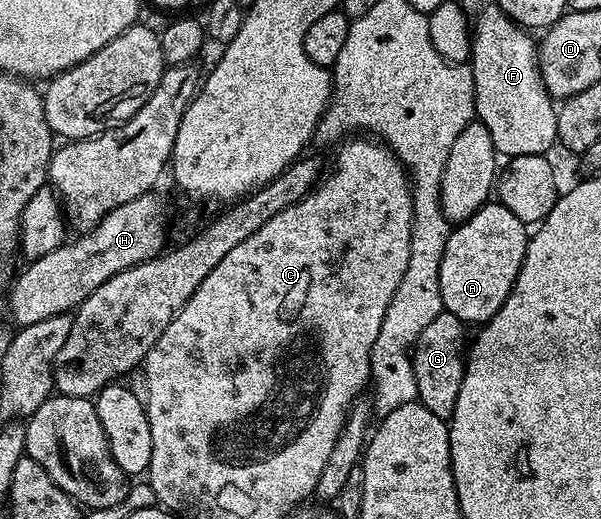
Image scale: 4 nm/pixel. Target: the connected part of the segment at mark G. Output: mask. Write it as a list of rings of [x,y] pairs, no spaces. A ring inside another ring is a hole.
[[[442,309],[439,316],[431,320],[416,338],[410,355],[418,401],[429,412],[446,420],[453,417],[455,400],[458,399],[462,377],[465,375],[465,330],[464,322],[451,311]]]

